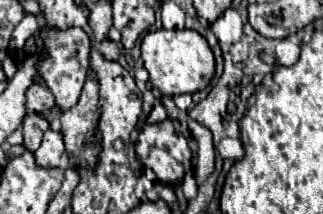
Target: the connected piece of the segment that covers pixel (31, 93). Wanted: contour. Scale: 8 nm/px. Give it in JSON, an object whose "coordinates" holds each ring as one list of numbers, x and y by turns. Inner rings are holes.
{"coordinates":[[34,83,26,91,26,107,36,113,44,113,54,107,54,95,42,83]]}

